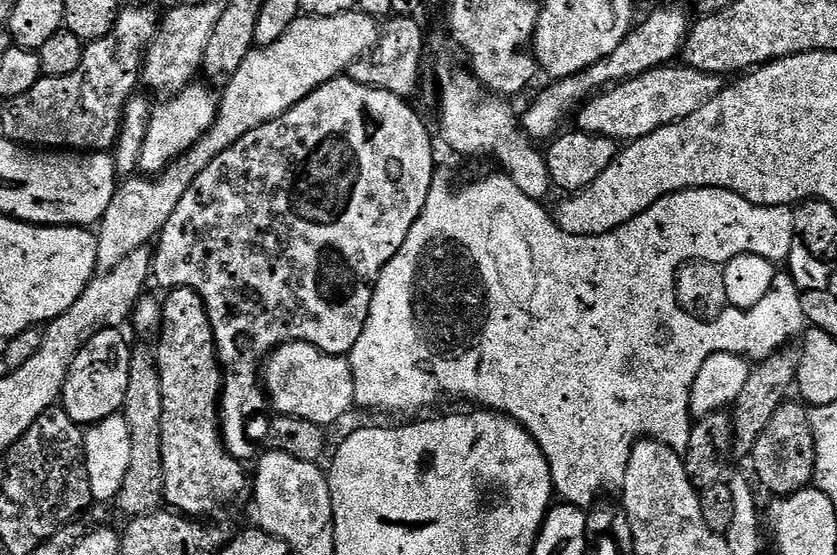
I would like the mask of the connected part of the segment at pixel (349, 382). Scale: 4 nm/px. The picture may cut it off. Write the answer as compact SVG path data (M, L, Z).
M306 342L272 349L262 368L262 388L273 413L321 426L338 423L358 400L349 357L331 356Z

